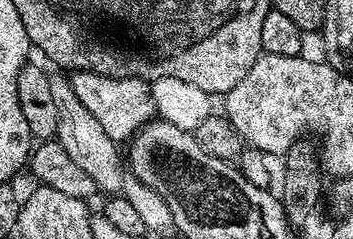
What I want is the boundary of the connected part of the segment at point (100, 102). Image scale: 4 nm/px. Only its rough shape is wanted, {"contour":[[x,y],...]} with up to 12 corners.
{"contour":[[76,69],[75,94],[117,143],[156,116],[150,84]]}

